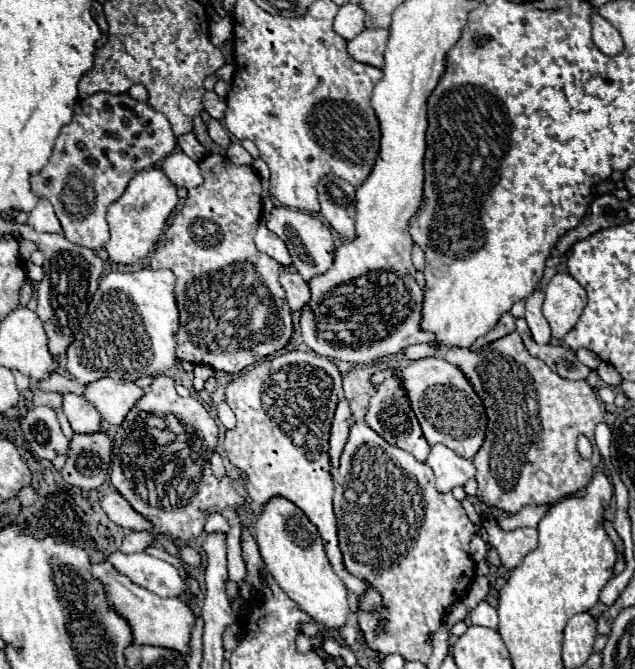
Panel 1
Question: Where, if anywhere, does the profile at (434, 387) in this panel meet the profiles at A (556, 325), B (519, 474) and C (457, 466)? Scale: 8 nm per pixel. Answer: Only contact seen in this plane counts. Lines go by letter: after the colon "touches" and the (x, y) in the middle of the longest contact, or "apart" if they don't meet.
A: apart
B: touches (477, 397)
C: touches (451, 449)

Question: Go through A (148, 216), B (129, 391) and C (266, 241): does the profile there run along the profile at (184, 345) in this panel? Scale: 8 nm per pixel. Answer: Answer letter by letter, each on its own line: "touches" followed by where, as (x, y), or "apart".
A: touches (159, 242)
B: apart
C: touches (263, 252)

